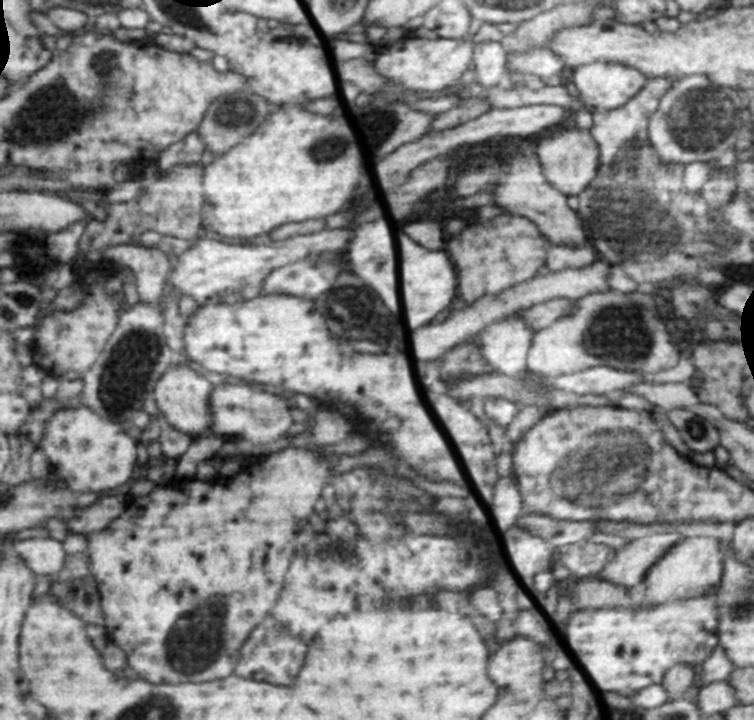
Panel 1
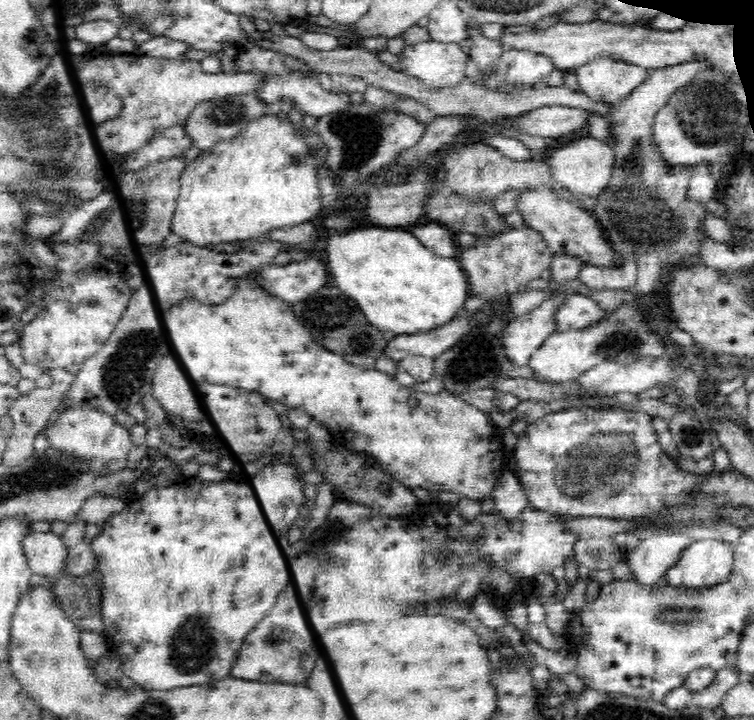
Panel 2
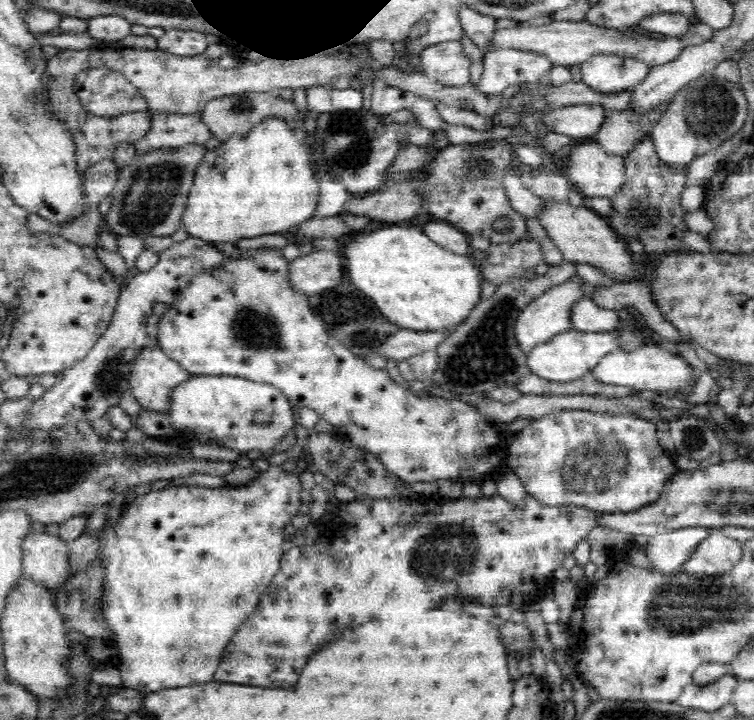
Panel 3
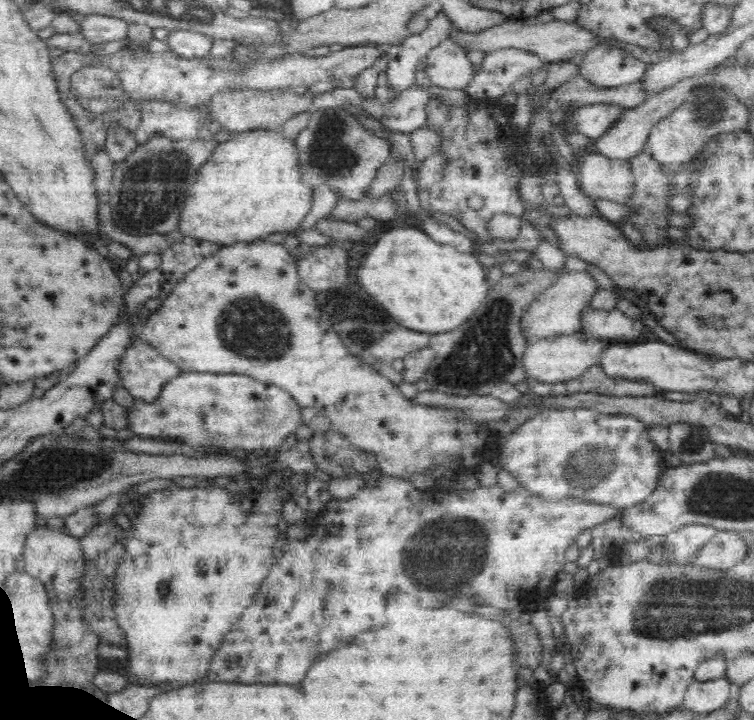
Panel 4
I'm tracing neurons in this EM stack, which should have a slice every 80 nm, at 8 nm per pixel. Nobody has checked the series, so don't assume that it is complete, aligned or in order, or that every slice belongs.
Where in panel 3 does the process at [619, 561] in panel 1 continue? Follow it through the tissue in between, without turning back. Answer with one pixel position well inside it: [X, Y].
[667, 553]

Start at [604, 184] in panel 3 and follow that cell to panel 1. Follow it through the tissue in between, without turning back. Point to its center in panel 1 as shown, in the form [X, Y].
[570, 159]

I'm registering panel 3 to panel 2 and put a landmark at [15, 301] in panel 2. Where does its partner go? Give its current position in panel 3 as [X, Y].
[6, 305]

